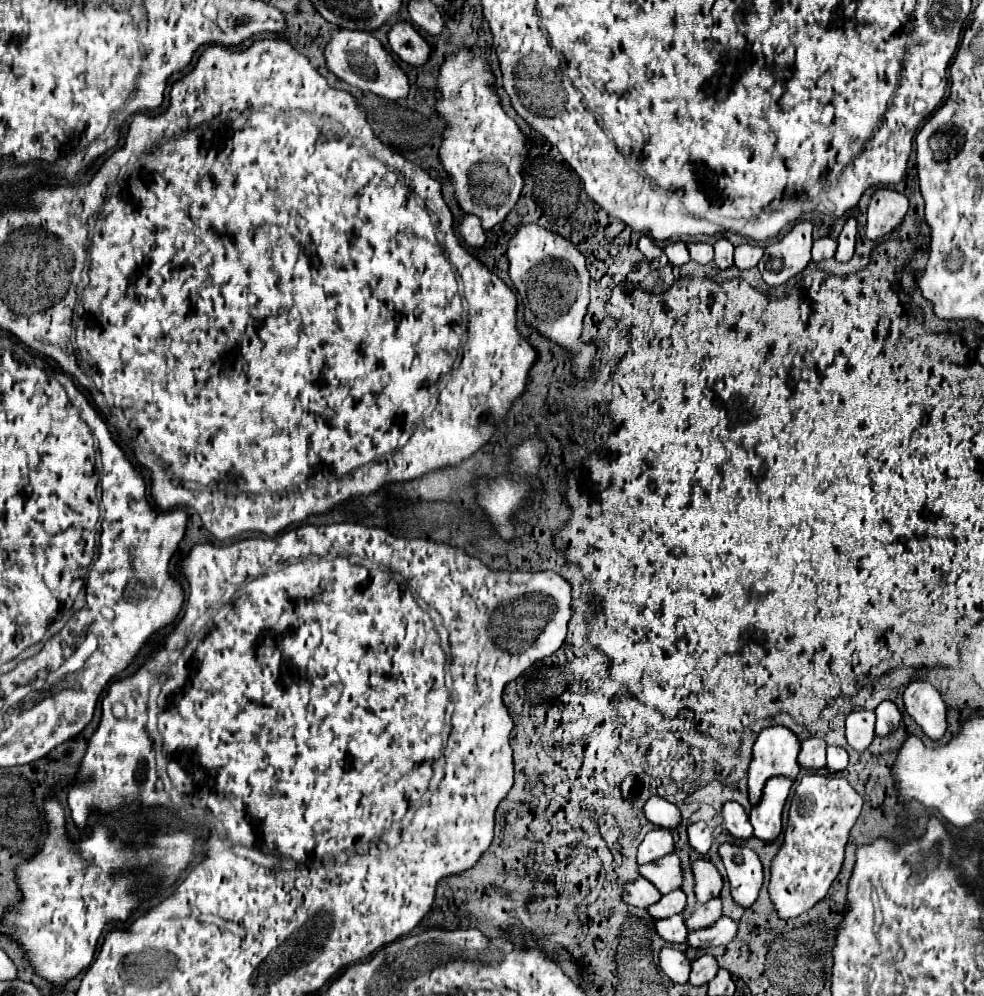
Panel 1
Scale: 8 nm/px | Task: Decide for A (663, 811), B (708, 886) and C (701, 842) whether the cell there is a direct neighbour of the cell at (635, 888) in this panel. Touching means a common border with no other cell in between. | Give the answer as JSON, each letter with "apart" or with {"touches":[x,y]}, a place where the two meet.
{"A":"apart","B":"apart","C":"apart"}

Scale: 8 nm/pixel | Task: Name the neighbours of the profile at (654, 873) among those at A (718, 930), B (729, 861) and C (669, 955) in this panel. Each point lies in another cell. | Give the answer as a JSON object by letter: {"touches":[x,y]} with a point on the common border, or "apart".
{"A":"apart","B":"apart","C":"apart"}

